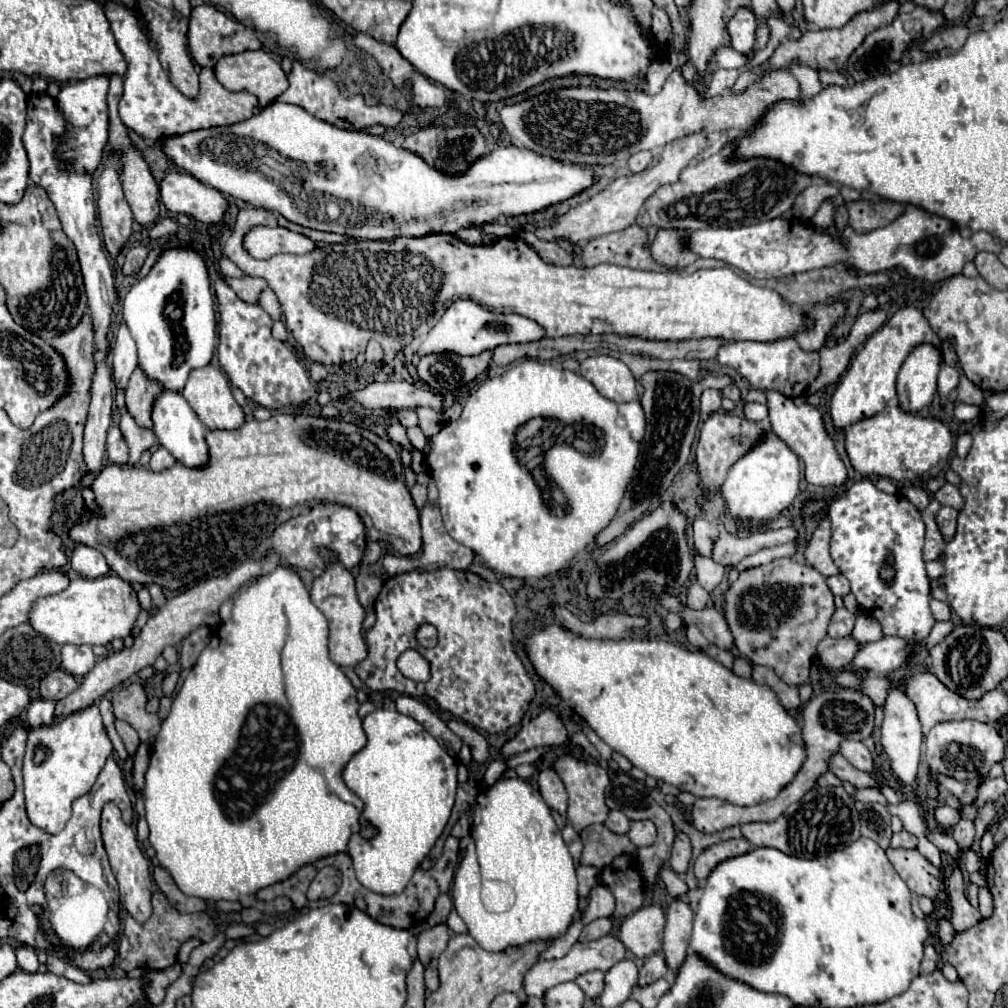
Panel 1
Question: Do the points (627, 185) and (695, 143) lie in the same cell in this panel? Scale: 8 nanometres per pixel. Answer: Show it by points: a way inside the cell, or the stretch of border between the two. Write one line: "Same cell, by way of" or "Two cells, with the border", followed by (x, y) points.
Same cell, by way of (663, 168)

